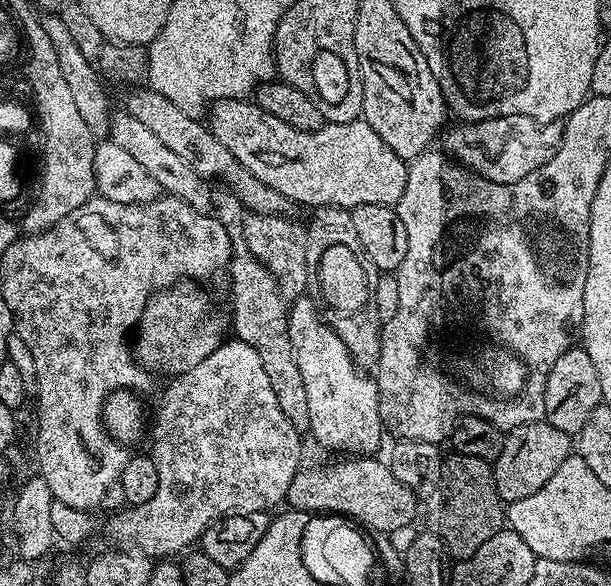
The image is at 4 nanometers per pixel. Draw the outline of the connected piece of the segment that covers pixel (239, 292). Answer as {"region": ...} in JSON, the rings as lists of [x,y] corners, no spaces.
{"region":[[[214,187],[210,190],[210,209],[230,236],[228,274],[230,273],[230,293],[234,296],[233,336],[248,343],[248,347],[252,347],[252,351],[260,355],[260,364],[272,383],[272,391],[276,391],[276,403],[280,411],[284,411],[288,423],[292,423],[299,435],[305,434],[310,428],[308,398],[304,391],[304,379],[300,376],[300,367],[296,367],[292,339],[288,339],[288,303],[280,295],[276,279],[268,271],[268,267],[264,267],[252,255],[252,251],[248,251],[248,243],[244,243],[244,210],[240,199],[236,199],[231,189]]]}

